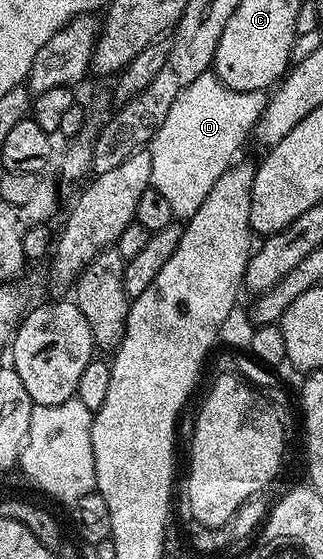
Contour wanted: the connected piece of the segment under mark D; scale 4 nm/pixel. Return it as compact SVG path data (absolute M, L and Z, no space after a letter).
M214 73L199 74L193 84L186 86L173 100L173 108L169 108L169 116L165 116L165 124L157 128L155 137L149 143L151 151L151 185L169 204L172 215L176 219L186 220L201 208L209 188L213 186L223 174L232 169L231 161L235 153L243 146L246 138L252 137L257 120L267 107L269 97L267 90L230 90L224 82L220 82Z

